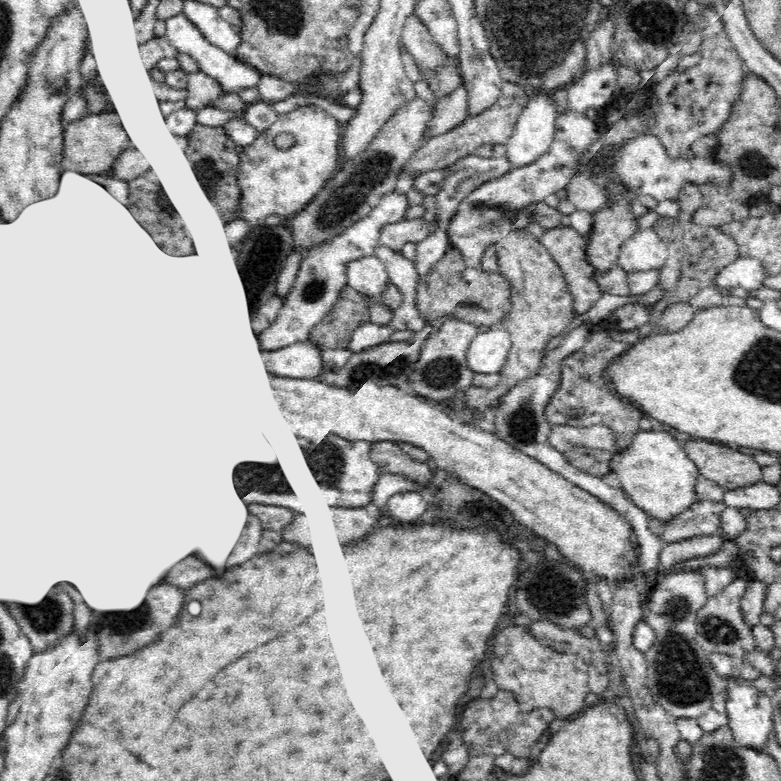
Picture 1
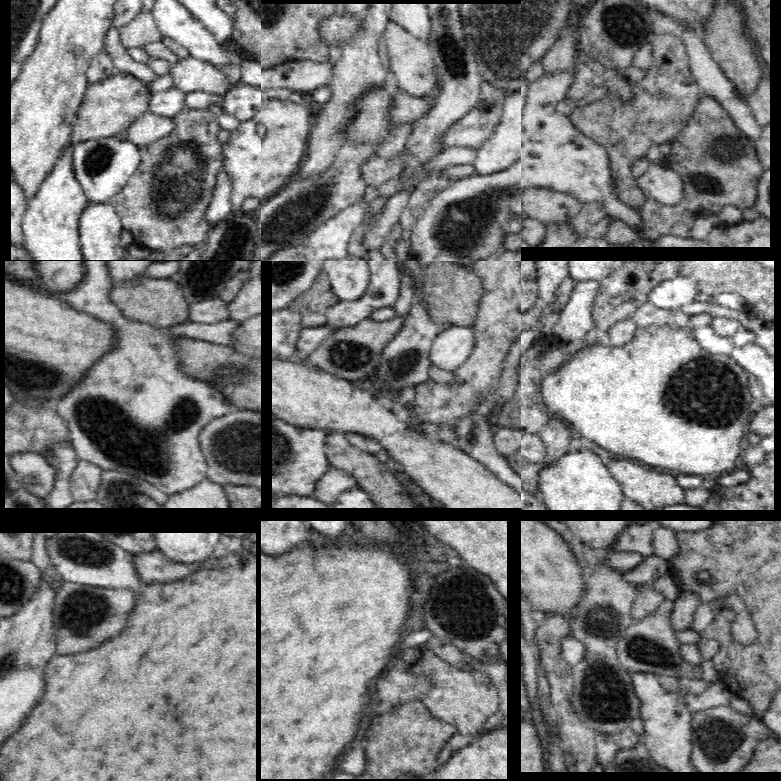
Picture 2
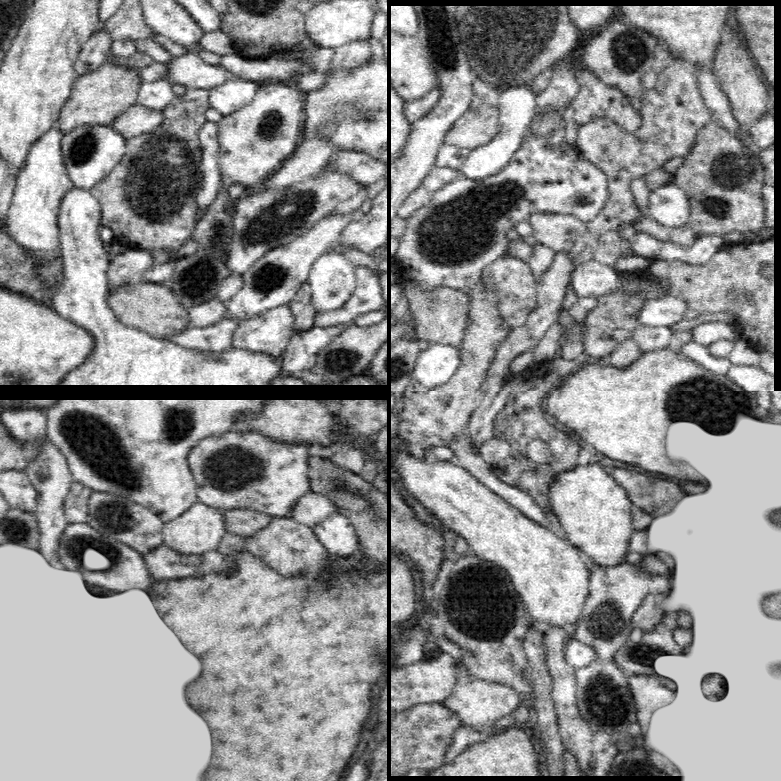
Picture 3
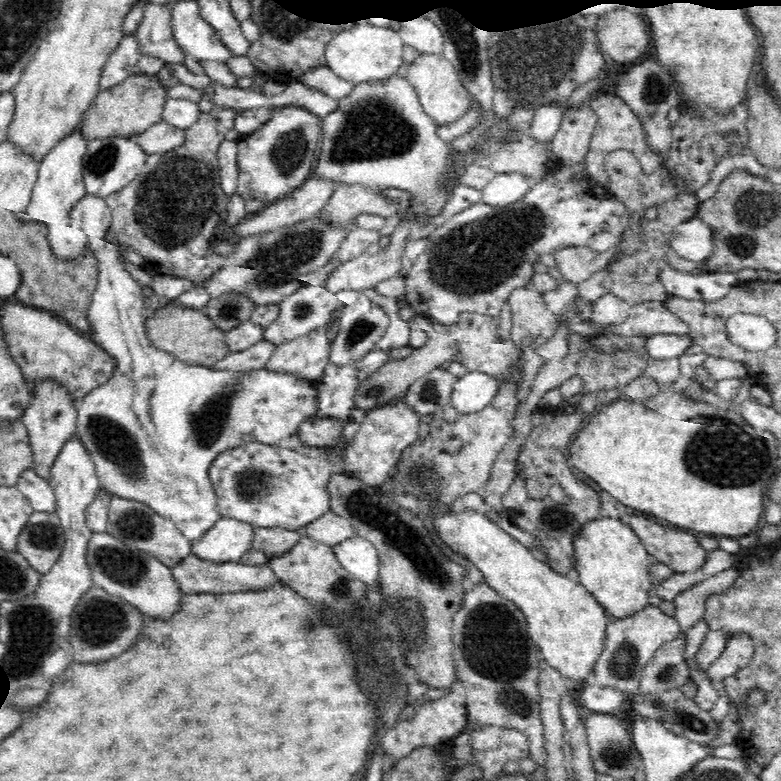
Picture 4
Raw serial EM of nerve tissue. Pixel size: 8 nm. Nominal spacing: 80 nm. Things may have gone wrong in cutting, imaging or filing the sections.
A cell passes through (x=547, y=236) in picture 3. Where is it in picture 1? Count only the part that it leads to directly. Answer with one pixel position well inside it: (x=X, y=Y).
(x=583, y=191)

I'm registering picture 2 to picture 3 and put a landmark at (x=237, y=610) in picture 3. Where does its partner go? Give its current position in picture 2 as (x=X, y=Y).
(x=237, y=613)

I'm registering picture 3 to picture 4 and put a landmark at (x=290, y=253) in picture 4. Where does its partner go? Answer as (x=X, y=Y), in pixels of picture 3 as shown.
(x=275, y=226)

